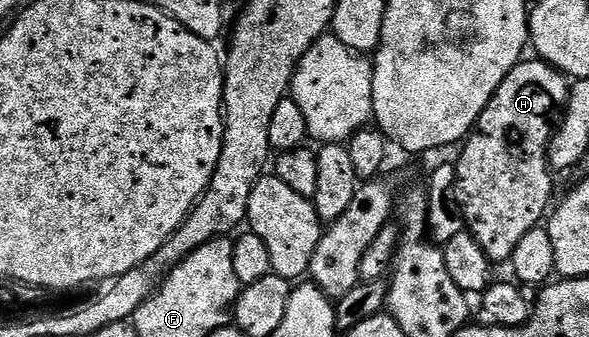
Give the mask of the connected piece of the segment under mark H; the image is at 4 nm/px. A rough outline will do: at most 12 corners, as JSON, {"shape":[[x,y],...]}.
{"shape":[[525,58],[459,148],[466,230],[494,265],[553,206],[568,76]]}

